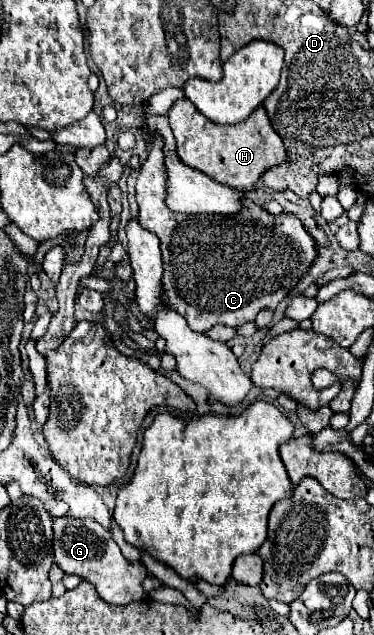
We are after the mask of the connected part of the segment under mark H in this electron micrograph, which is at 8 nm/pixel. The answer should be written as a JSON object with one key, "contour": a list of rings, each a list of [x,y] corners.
{"contour":[[[181,98],[171,106],[167,118],[173,136],[177,140],[179,158],[187,166],[197,168],[215,182],[231,186],[235,190],[243,190],[243,192],[251,190],[265,170],[283,164],[283,160],[287,158],[283,140],[271,128],[269,116],[263,106],[259,106],[247,120],[237,122],[235,126],[231,124],[223,126],[205,118],[189,98]]]}

